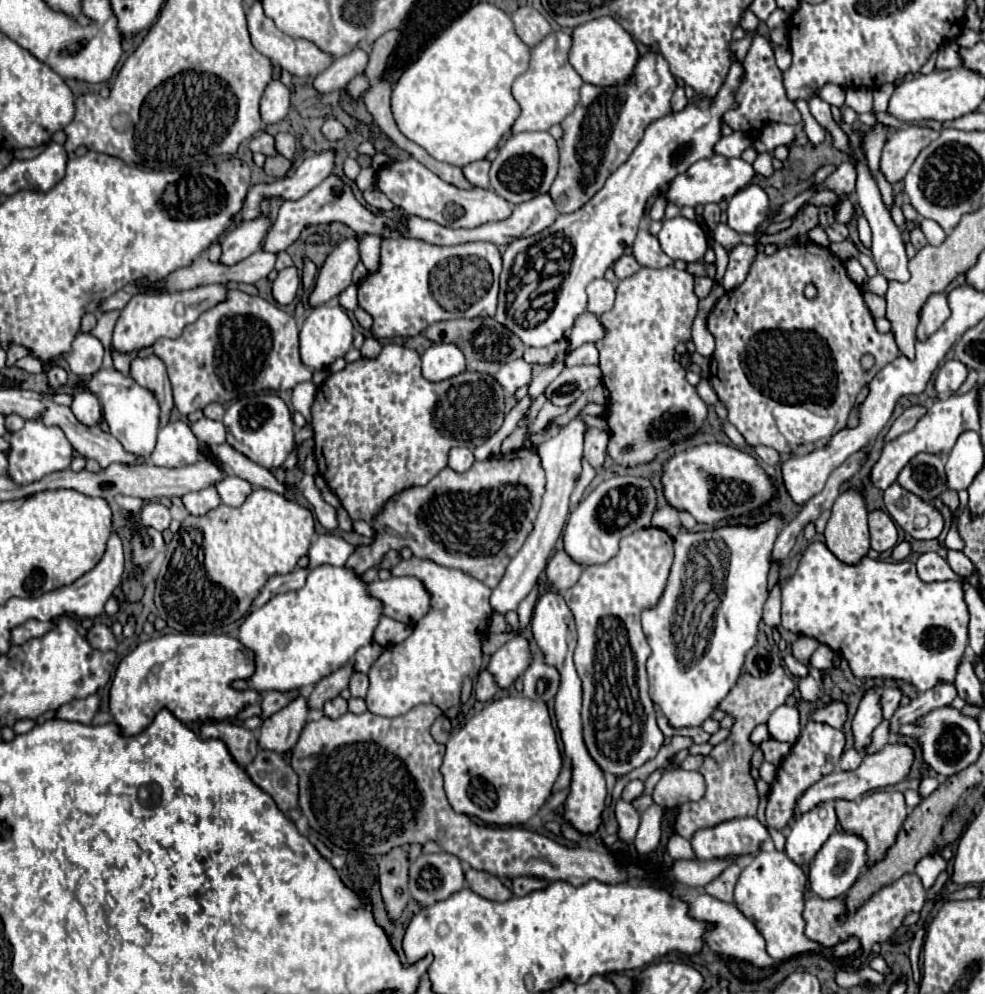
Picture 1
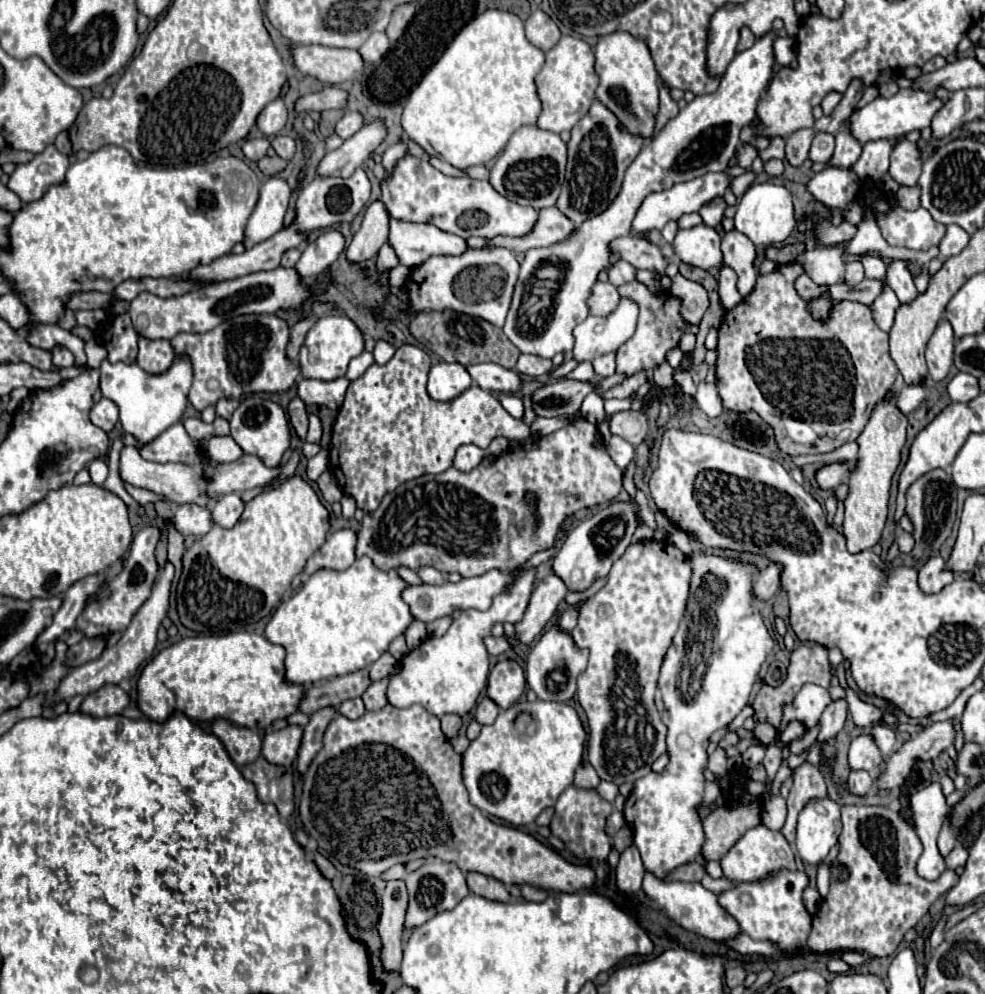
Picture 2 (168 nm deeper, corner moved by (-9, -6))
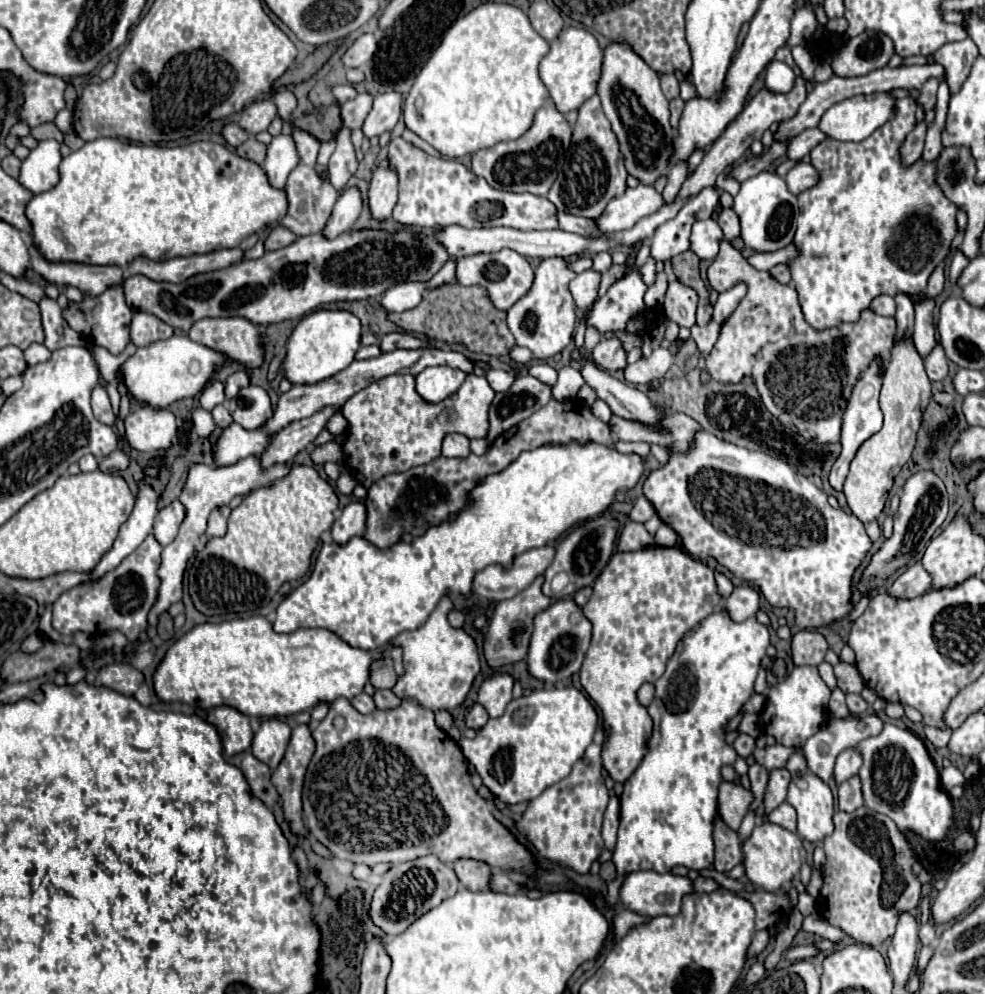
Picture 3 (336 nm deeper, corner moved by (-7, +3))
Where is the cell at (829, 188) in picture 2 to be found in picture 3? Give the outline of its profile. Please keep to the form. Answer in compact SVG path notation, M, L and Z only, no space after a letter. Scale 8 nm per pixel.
M802 160L786 174L784 180L786 180L788 190L794 196L798 196L802 190L808 190L808 188L812 188L818 182L818 172L814 170L814 166L810 162Z

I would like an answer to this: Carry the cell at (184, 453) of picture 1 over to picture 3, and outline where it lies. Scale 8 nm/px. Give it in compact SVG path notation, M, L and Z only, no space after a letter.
M140 406L124 418L124 434L130 446L140 452L168 450L178 436L176 418L170 410Z

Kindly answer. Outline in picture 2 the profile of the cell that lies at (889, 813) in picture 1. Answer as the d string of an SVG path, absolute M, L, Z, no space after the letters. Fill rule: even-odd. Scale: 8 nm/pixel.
M844 805L842 823L840 853L830 865L830 893L814 917L808 947L816 953L858 951L872 957L892 955L906 931L928 913L930 905L942 893L958 883L958 875L946 869L940 879L926 881L916 873L920 837L900 811L882 805ZM836 863L844 863L850 871L846 881L836 881L840 871Z

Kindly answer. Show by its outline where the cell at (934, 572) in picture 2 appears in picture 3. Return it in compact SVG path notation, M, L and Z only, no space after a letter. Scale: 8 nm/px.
M916 562L894 580L888 594L892 598L908 598L910 600L910 598L924 594L928 586L930 586L930 574L922 568L920 562Z

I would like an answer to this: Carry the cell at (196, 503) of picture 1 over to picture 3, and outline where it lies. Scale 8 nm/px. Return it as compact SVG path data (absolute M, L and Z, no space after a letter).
M172 500L168 506L164 506L156 514L154 538L160 542L160 546L166 546L176 538L178 528L180 528L180 524L184 520L184 514L186 514L186 510L178 500Z

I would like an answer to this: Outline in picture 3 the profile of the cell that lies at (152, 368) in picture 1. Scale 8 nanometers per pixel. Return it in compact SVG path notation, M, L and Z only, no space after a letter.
M134 312L132 326L130 326L130 338L136 346L148 346L158 340L166 340L174 334L174 328L162 322L160 318L154 318L146 312Z

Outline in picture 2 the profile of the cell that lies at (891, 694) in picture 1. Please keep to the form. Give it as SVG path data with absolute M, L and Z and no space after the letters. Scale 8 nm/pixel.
M848 689L846 701L848 701L848 709L850 709L852 717L854 717L854 723L856 723L858 727L864 727L864 729L866 729L866 727L872 727L872 725L880 723L882 717L884 717L884 711L882 711L880 707L860 701L852 689Z

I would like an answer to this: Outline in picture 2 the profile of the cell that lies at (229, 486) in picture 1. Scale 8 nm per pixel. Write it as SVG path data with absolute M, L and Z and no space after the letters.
M226 493L222 499L218 499L218 503L212 507L212 521L222 525L222 527L232 527L242 511L244 511L244 501L240 499L238 493Z

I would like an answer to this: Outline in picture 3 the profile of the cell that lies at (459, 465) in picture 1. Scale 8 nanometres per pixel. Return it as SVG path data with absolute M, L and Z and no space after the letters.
M446 434L446 438L442 440L442 456L448 458L464 458L470 454L470 446L468 446L468 438L462 434Z

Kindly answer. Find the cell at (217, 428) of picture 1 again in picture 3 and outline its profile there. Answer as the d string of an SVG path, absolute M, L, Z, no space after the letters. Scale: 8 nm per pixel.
M220 404L220 406L216 406L216 408L212 410L212 418L214 418L214 422L216 422L220 428L226 428L226 426L232 422L232 416L230 416L230 412L226 410L224 404Z

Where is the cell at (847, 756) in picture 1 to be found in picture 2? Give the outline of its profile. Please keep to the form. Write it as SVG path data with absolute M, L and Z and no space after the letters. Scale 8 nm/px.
M850 771L848 787L856 795L866 795L872 791L872 775L868 771Z

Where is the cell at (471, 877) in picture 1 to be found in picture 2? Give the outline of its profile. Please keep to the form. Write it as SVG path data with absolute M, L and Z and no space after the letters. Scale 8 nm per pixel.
M468 873L466 875L466 881L468 881L468 887L474 895L480 895L484 899L490 899L490 901L502 901L502 903L508 903L512 897L510 893L506 891L506 887L488 877L488 875L482 875L482 873Z

